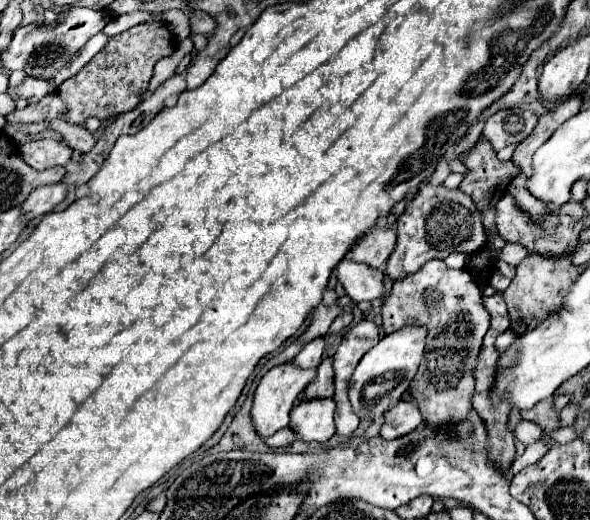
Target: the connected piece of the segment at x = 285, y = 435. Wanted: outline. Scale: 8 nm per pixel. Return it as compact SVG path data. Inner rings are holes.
M284 427L278 433L274 433L272 437L268 437L266 445L270 445L270 447L282 447L282 445L290 445L292 441L296 441L294 431L290 427Z

